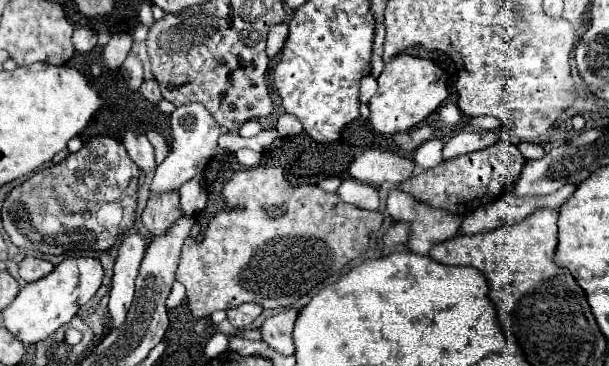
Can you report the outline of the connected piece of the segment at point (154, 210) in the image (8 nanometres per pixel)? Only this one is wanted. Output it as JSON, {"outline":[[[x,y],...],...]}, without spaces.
{"outline":[[[166,193],[164,197],[148,199],[148,205],[142,213],[142,225],[150,237],[160,237],[174,227],[180,217],[184,217],[184,213],[180,211],[178,193]]]}

